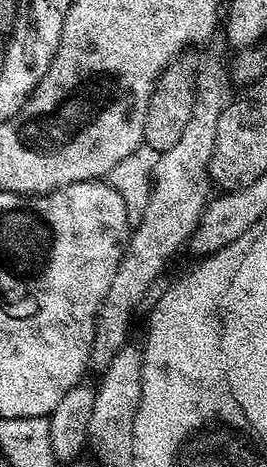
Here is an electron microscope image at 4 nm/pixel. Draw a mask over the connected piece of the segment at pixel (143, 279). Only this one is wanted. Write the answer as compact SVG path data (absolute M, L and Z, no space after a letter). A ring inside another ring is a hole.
M213 39L204 51L202 62L200 60L197 67L196 94L187 127L176 145L160 155L153 172L150 202L129 237L118 271L95 315L94 342L91 343L89 363L100 372L108 368L118 350L129 341L130 320L136 306L157 280L169 258L183 245L187 245L210 199L212 183L208 166L213 156L218 118L225 106L231 103L234 93L227 39Z

